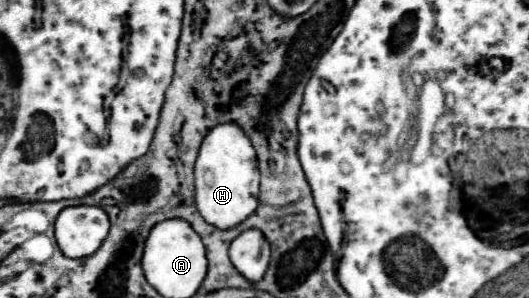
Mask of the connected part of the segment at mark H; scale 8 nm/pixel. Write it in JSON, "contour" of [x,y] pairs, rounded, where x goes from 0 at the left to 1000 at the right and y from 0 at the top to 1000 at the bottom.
{"contour":[[[448,409],[410,416],[384,470],[369,544],[369,678],[376,718],[403,758],[429,772],[459,745],[486,698],[490,564],[474,470]]]}

